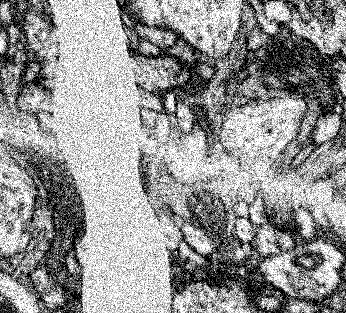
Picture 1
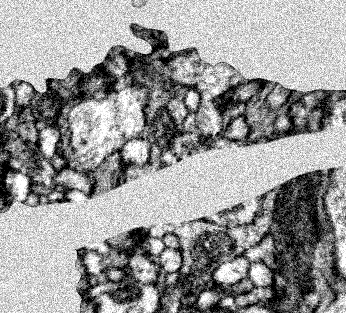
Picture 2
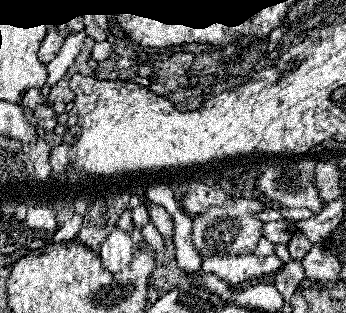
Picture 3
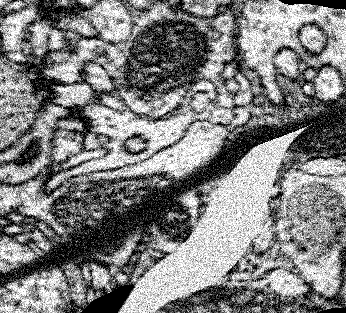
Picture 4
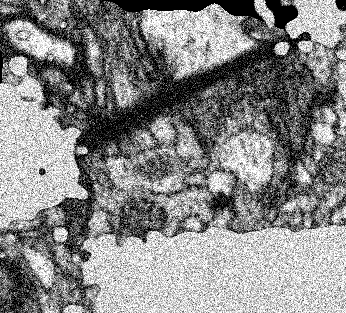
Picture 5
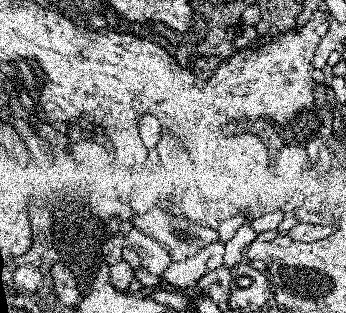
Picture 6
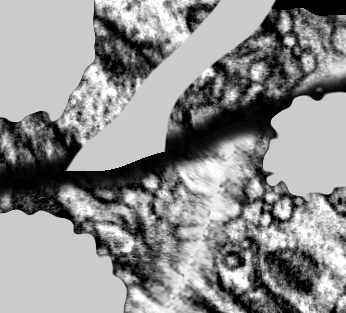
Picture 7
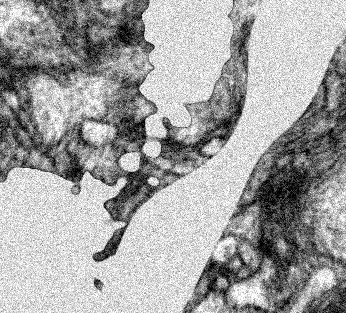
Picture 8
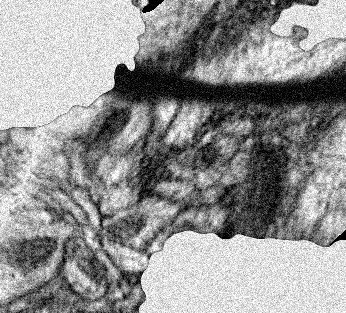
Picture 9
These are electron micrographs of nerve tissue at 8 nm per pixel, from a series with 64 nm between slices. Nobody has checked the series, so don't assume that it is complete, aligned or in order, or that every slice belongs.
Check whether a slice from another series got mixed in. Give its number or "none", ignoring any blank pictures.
4

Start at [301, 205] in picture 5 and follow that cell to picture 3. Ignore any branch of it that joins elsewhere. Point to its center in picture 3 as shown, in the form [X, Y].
[161, 220]

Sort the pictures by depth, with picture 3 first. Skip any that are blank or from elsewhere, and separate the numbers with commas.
3, 9, 6, 7, 8, 2, 1, 5

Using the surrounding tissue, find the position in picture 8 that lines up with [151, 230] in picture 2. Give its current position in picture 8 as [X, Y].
[85, 164]

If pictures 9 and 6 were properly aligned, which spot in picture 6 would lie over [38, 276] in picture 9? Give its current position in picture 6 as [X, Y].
[293, 302]

